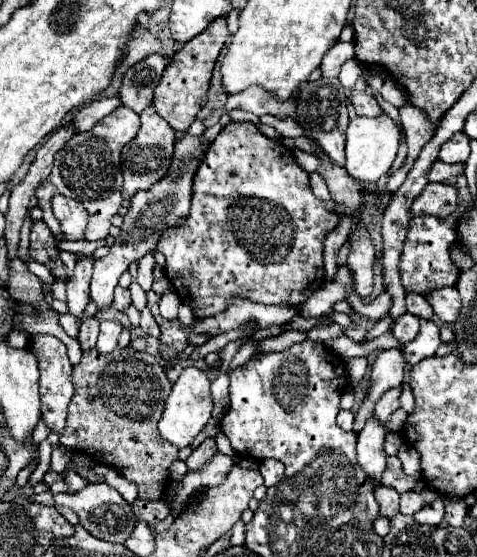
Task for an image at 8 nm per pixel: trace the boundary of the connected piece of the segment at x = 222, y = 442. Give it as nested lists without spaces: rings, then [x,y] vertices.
[[[219,430],[219,432],[217,433],[215,442],[217,449],[220,452],[232,457],[236,464],[240,462],[241,458],[237,456],[238,454],[234,451],[234,449],[232,449],[229,439],[226,437],[222,430]]]

